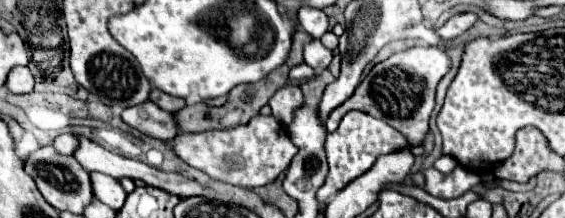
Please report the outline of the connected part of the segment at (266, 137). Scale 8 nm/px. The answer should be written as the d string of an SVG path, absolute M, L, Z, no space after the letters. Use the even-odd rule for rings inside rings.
M255 115L247 125L239 125L233 129L213 129L203 133L179 133L173 139L173 151L187 165L207 173L211 179L239 185L239 187L261 187L277 179L283 173L297 147L291 143L285 125L281 125L271 115Z

